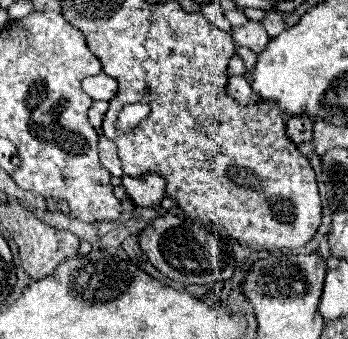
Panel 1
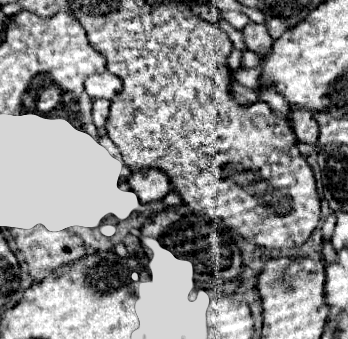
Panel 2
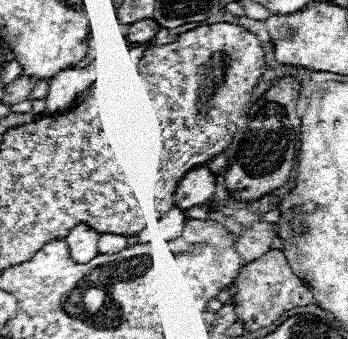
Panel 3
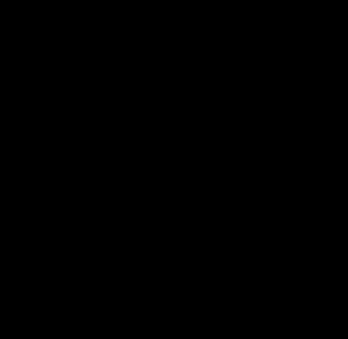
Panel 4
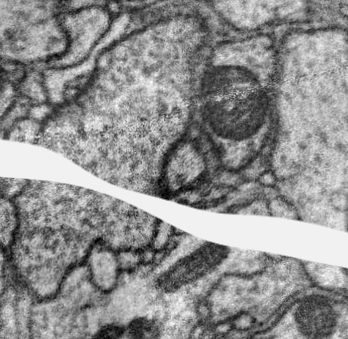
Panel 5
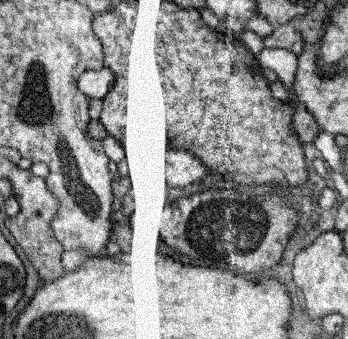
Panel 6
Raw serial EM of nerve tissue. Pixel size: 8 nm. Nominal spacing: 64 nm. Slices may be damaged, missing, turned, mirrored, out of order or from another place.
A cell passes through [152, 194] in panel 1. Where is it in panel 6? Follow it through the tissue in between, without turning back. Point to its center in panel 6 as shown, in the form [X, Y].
[181, 169]

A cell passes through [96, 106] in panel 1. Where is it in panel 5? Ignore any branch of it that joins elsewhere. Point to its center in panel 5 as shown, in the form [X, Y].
[128, 259]

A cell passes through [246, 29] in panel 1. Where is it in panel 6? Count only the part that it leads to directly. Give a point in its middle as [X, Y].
[286, 37]

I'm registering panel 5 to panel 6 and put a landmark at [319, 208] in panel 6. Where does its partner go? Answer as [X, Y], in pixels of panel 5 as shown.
[187, 17]

